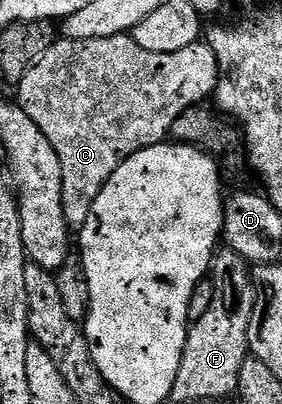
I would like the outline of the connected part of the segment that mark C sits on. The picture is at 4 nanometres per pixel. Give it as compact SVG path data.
M130 34L104 36L104 40L62 38L54 42L52 48L48 48L48 52L44 52L44 56L40 56L40 60L36 60L36 64L32 64L32 68L28 68L28 76L24 76L24 80L17 83L18 98L16 97L16 102L24 112L28 112L28 116L32 116L32 124L36 124L40 128L40 132L44 132L44 136L48 136L48 144L52 144L52 148L56 148L56 156L60 156L60 168L64 176L64 216L68 220L68 224L72 228L81 228L92 212L92 204L96 204L96 196L100 196L100 192L104 188L104 184L108 184L112 172L116 172L116 168L120 168L120 164L124 164L124 160L128 160L128 156L149 146L159 146L161 142L167 141L172 124L176 124L176 116L180 116L180 112L184 112L188 108L205 103L206 97L209 94L211 97L217 91L219 77L216 56L212 52L212 48L202 40L193 42L188 48L180 48L180 52L147 52L145 48L140 48L140 44L136 44L136 40Z

